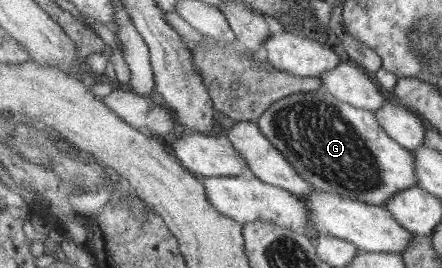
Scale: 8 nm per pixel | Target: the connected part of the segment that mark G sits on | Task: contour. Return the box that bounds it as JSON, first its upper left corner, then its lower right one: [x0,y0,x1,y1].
[259,88,417,205]

